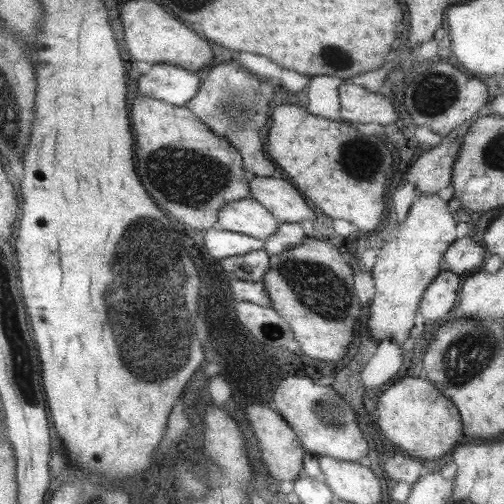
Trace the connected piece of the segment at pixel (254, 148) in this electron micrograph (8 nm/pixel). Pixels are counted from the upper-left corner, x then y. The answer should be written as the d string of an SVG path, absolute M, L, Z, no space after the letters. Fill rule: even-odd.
M234 62L218 63L208 72L200 72L202 80L196 96L186 104L196 117L200 118L208 129L216 135L224 137L240 151L244 168L249 174L272 176L276 172L276 164L266 158L264 144L260 140L260 130L268 120L268 100L260 94L260 80Z

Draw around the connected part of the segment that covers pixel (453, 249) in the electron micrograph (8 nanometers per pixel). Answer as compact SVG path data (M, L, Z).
M472 237L457 239L444 253L440 270L468 276L478 271L488 255L488 250L475 242Z

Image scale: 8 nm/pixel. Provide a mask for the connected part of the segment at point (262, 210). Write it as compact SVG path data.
M254 197L230 202L218 211L218 228L266 241L280 221Z

